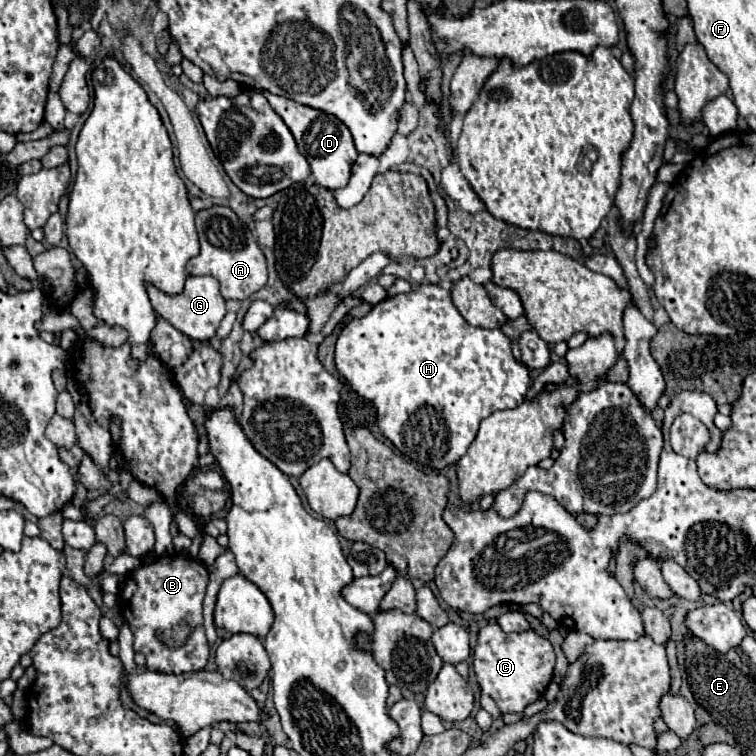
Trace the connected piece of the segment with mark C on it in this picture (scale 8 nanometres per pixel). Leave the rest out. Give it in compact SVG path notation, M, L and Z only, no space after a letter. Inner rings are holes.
M488 623L478 633L474 649L474 673L482 693L490 695L502 713L524 711L526 705L540 699L552 681L554 649L548 639L528 629L522 633L504 633L498 623Z

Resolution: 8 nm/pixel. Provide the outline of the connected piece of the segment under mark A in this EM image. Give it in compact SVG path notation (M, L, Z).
M214 205L196 213L196 231L200 237L200 255L186 263L188 275L212 275L220 281L224 299L248 299L266 285L266 259L250 229L238 215L224 205Z

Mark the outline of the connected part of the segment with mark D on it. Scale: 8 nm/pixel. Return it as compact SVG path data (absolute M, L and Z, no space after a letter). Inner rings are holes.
M260 91L260 93L270 101L272 109L282 117L282 121L292 131L300 153L310 163L310 169L312 169L316 183L320 187L326 187L326 189L346 187L346 183L350 181L350 167L352 167L354 159L358 157L358 151L354 147L354 141L352 141L348 127L330 113L318 111L314 107L306 107L302 103L294 103L292 99L286 99L280 95L270 95L270 91Z

